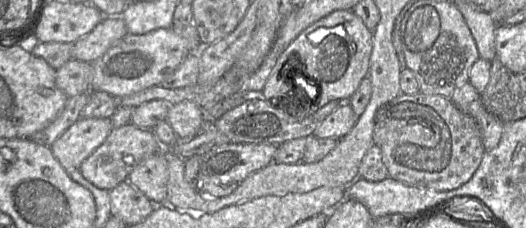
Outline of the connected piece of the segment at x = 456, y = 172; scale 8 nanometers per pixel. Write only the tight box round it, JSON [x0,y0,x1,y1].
[373,91,485,191]

